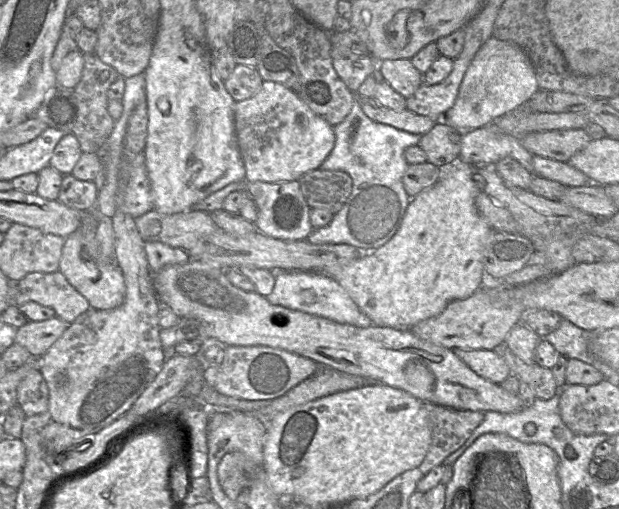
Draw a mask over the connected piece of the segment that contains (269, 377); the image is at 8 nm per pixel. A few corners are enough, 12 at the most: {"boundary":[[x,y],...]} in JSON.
{"boundary":[[224,346],[205,385],[248,401],[273,400],[318,370],[269,346]]}

